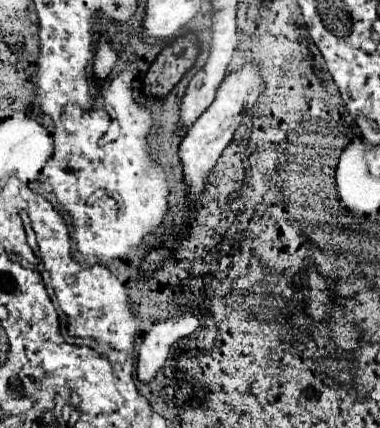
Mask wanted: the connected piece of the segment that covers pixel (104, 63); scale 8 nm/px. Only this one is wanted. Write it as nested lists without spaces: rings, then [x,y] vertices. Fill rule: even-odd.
[[[101,38],[99,50],[97,50],[95,62],[93,62],[97,80],[105,80],[105,78],[109,76],[109,72],[113,70],[115,62],[117,62],[117,52],[115,52],[115,48],[111,48],[111,44],[107,42],[107,38]]]

